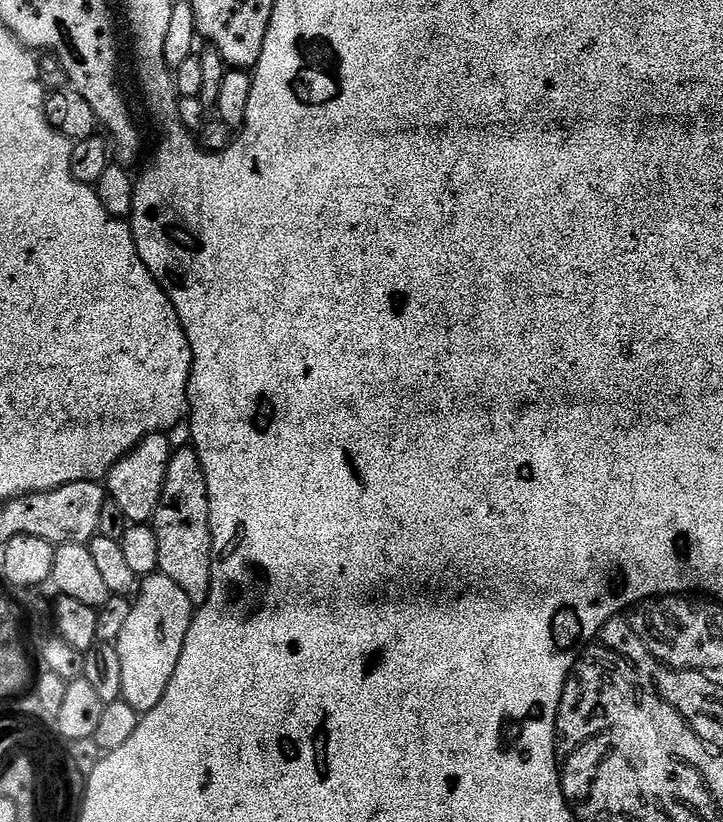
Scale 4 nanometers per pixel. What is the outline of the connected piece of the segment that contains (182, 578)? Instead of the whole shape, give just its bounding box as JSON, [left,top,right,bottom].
[150,446,212,602]

